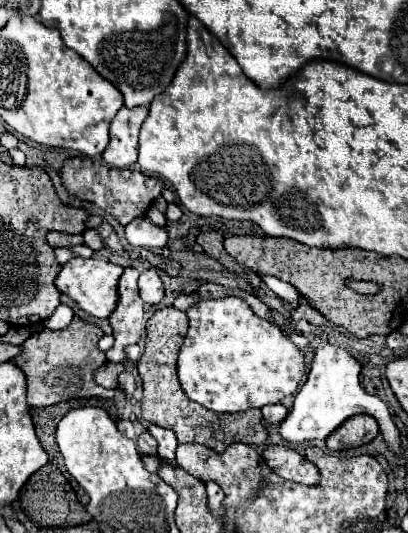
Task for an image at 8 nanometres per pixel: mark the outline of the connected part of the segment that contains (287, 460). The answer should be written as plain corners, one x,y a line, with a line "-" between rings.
267,445
263,449
263,459
277,475
289,481
303,485
315,485
319,481
319,469
291,447

